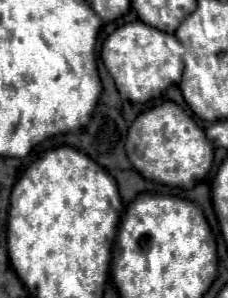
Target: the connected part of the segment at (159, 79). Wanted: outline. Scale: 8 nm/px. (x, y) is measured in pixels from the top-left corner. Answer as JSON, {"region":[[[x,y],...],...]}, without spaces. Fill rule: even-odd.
{"region":[[[133,21],[117,27],[101,47],[101,61],[107,67],[107,73],[113,77],[119,95],[133,103],[145,103],[153,97],[159,97],[169,85],[179,87],[185,69],[183,57],[185,47],[179,45],[175,35],[163,33],[151,25],[145,25],[143,21]]]}

